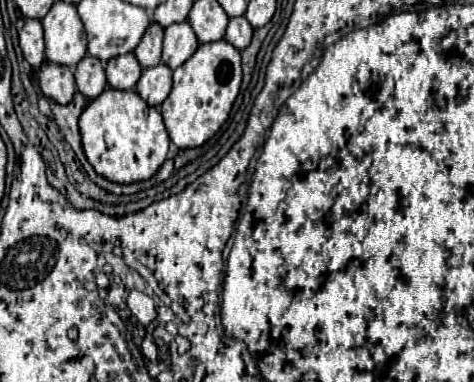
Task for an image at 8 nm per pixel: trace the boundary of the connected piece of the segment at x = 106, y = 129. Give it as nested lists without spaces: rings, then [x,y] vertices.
[[[107,88],[97,100],[91,100],[79,118],[81,142],[89,164],[109,182],[143,182],[157,174],[167,158],[169,136],[157,108],[149,108],[137,92],[117,92]]]

